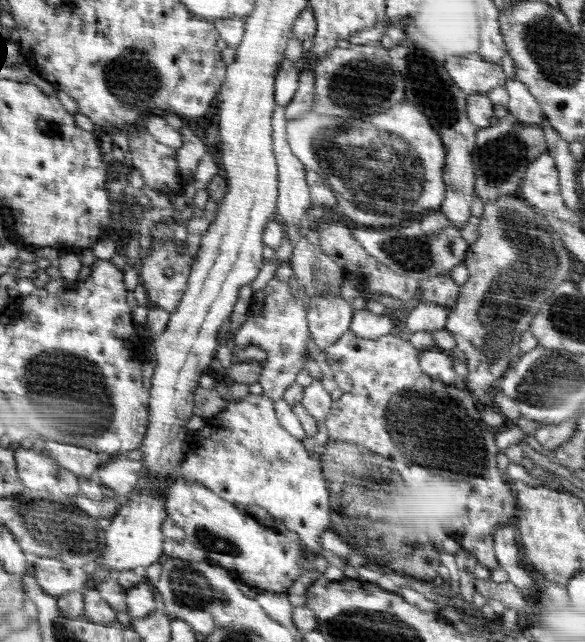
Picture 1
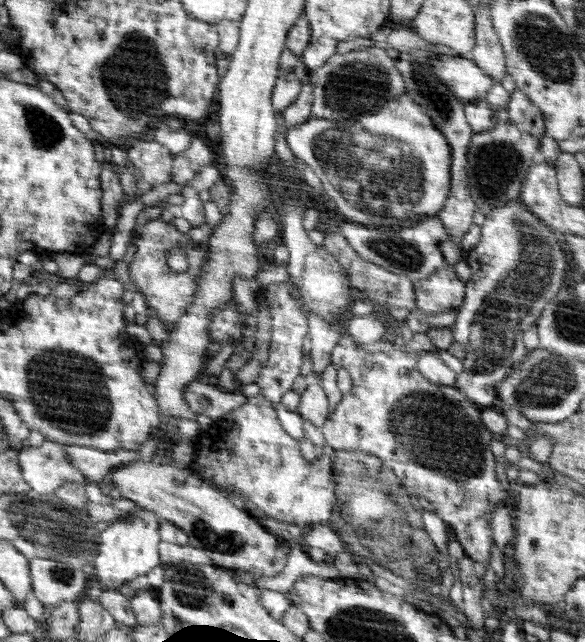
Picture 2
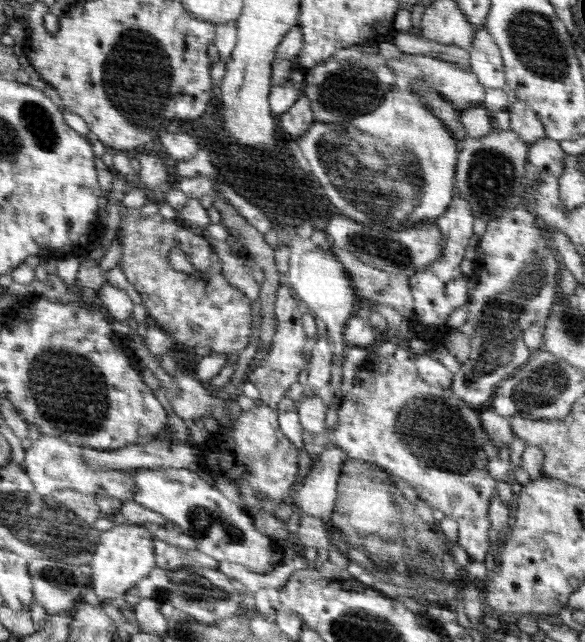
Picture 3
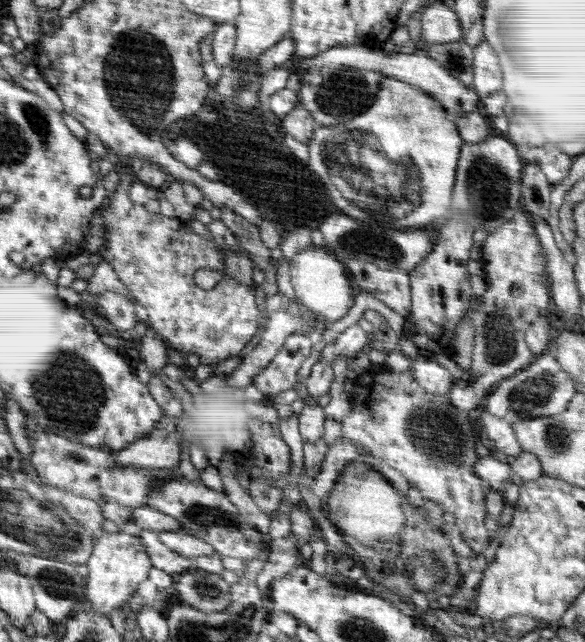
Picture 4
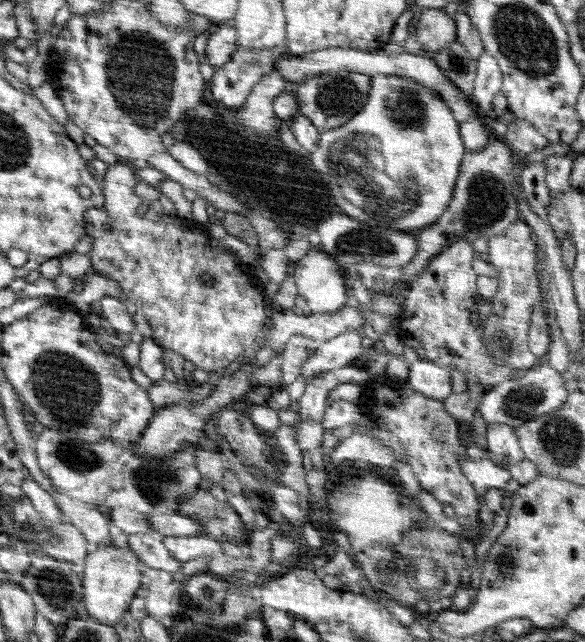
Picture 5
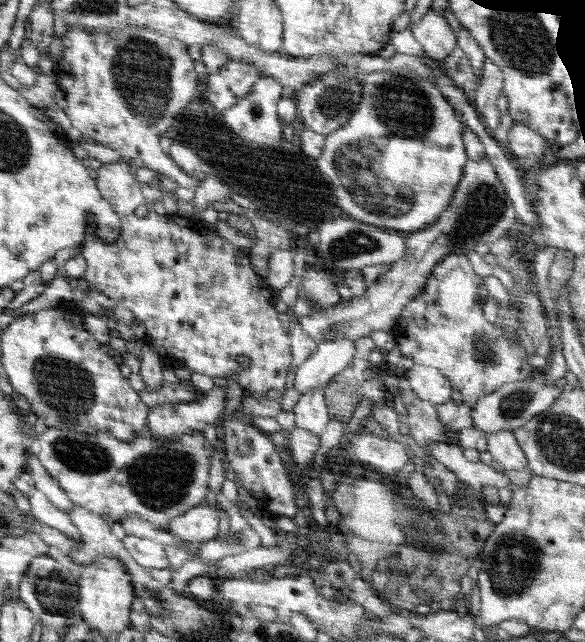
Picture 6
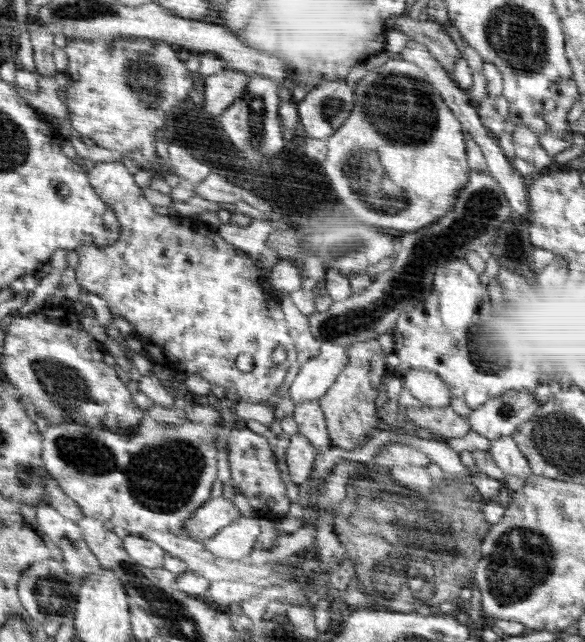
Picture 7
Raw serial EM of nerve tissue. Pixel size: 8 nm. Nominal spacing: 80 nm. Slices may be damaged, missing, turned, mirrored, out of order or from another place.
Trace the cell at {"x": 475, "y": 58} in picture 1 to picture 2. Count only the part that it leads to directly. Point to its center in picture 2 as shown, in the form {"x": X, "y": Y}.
{"x": 468, "y": 82}

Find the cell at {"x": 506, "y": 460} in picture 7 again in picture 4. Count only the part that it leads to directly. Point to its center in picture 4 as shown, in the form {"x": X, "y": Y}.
{"x": 499, "y": 430}

